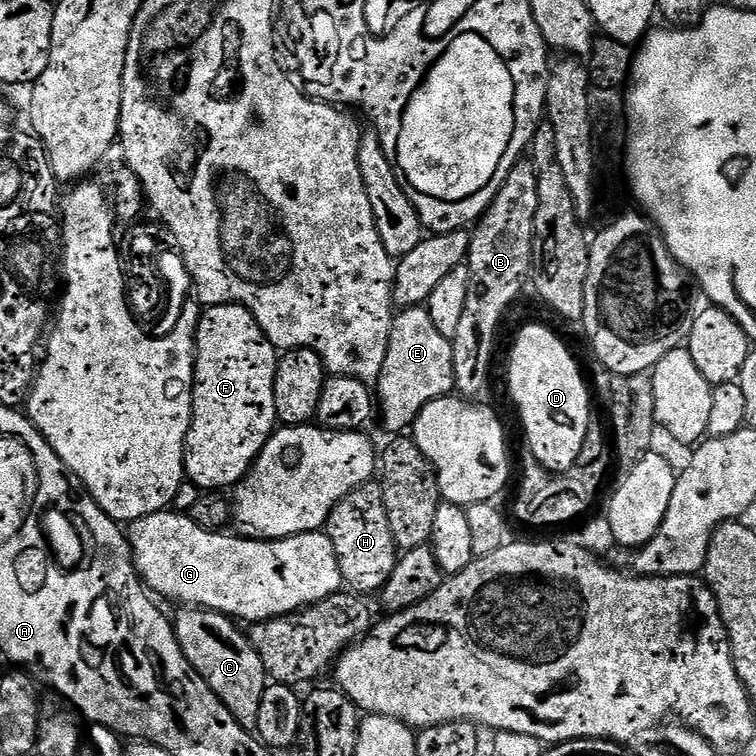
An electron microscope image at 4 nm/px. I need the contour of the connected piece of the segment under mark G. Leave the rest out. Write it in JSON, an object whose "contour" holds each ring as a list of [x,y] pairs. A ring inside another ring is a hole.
{"contour":[[[172,511],[155,512],[146,518],[138,518],[126,528],[136,572],[145,589],[151,590],[157,597],[177,600],[180,606],[209,608],[212,612],[222,612],[240,622],[255,622],[285,616],[287,612],[299,612],[301,608],[317,604],[319,600],[341,591],[338,558],[330,538],[323,531],[298,534],[285,540],[250,540],[239,534],[223,536],[223,531],[205,528],[203,523],[197,521],[195,524],[188,517],[191,515]]]}

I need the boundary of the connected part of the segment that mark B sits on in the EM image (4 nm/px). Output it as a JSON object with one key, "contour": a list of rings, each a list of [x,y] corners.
{"contour":[[[521,158],[514,170],[506,178],[502,190],[494,198],[478,223],[471,229],[472,241],[468,247],[468,273],[470,273],[470,290],[466,290],[466,307],[462,310],[462,319],[458,322],[458,334],[452,340],[454,354],[455,391],[464,398],[476,398],[488,384],[488,371],[492,368],[492,351],[496,348],[496,331],[500,328],[500,319],[508,312],[508,307],[520,296],[524,288],[524,279],[529,279],[533,271],[532,243],[535,240],[535,215],[538,212],[539,175],[531,159]]]}

